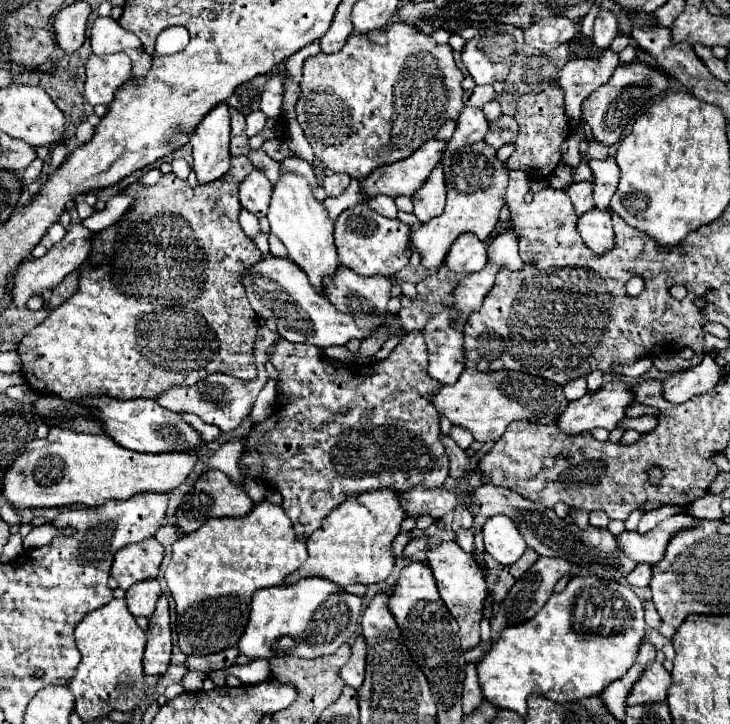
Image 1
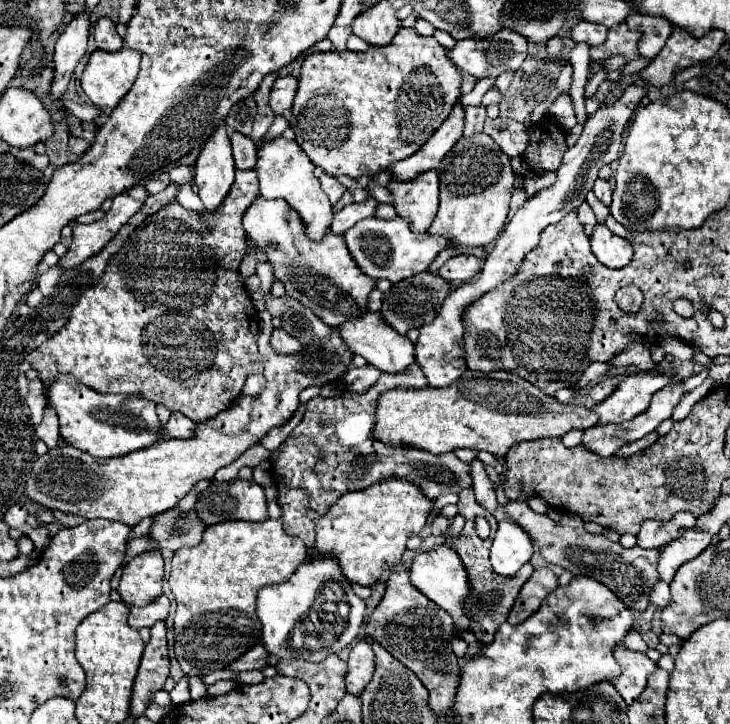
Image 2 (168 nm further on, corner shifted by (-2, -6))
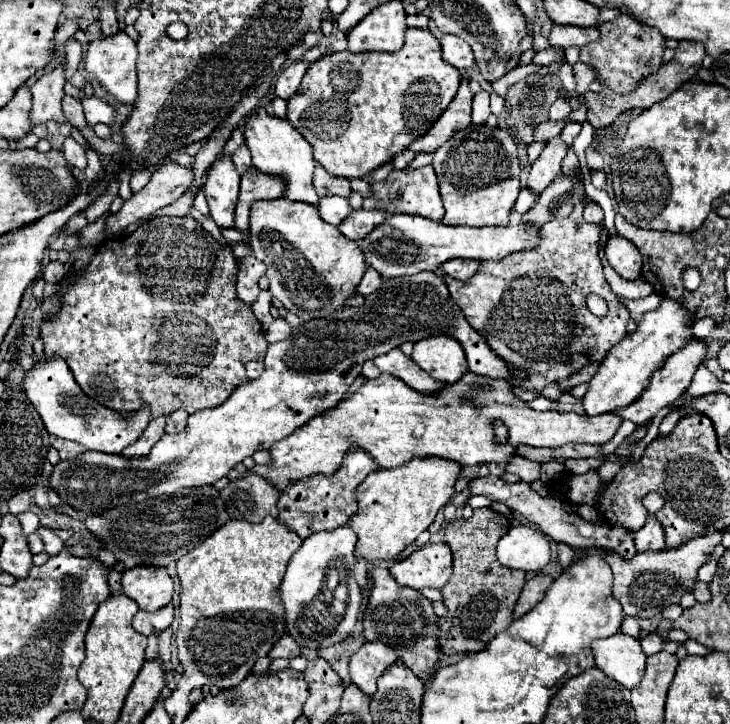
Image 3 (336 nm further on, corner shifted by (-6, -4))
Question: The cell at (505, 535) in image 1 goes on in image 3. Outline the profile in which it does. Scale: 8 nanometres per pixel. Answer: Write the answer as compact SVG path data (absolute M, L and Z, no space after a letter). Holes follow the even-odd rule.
M514 526L498 542L498 560L508 568L540 572L550 562L550 538L534 526Z

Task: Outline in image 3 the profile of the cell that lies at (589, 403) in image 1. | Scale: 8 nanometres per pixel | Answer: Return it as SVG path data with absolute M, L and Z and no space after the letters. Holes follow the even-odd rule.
M690 340L686 348L678 350L676 354L672 354L672 356L666 360L666 366L664 366L662 370L658 370L658 372L652 376L652 382L650 382L648 390L646 390L634 404L616 410L616 414L620 414L624 420L630 420L630 422L634 422L634 424L644 424L644 422L648 422L650 418L654 418L654 414L656 414L660 408L672 404L674 400L678 400L678 398L688 390L694 372L698 370L698 366L702 364L702 360L706 358L706 352L708 352L708 344L706 344L706 342Z

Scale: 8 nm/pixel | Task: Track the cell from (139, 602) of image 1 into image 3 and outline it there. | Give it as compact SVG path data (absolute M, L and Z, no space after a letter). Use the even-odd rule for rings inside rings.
M168 604L164 608L160 608L158 612L144 612L138 610L138 614L134 616L134 628L142 634L142 636L152 636L158 632L164 632L174 618L174 606Z

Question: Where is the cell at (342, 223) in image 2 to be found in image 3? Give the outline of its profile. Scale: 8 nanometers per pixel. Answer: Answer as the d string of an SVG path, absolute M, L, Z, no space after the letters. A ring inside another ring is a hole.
M340 196L320 198L320 202L318 202L316 208L318 208L318 212L320 212L320 218L324 218L324 222L336 224L336 226L350 214L348 198L340 198Z

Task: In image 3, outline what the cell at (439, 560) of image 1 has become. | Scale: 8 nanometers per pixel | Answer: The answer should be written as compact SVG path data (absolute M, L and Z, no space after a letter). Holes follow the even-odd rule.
M426 544L416 548L406 560L390 568L392 578L408 588L442 588L452 574L452 554L446 544Z

